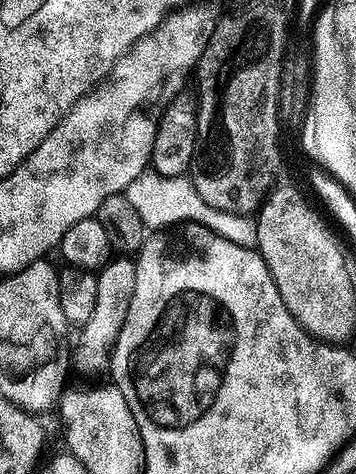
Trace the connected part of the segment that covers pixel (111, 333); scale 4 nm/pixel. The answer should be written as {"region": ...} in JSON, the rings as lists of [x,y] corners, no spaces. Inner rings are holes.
{"region":[[[116,257],[100,268],[96,275],[98,294],[94,300],[92,316],[86,320],[86,325],[79,328],[76,339],[76,352],[71,352],[70,363],[80,375],[100,375],[109,370],[112,361],[112,351],[118,341],[118,333],[122,333],[122,325],[126,321],[126,309],[130,305],[133,293],[133,273],[135,262],[128,257]]]}

